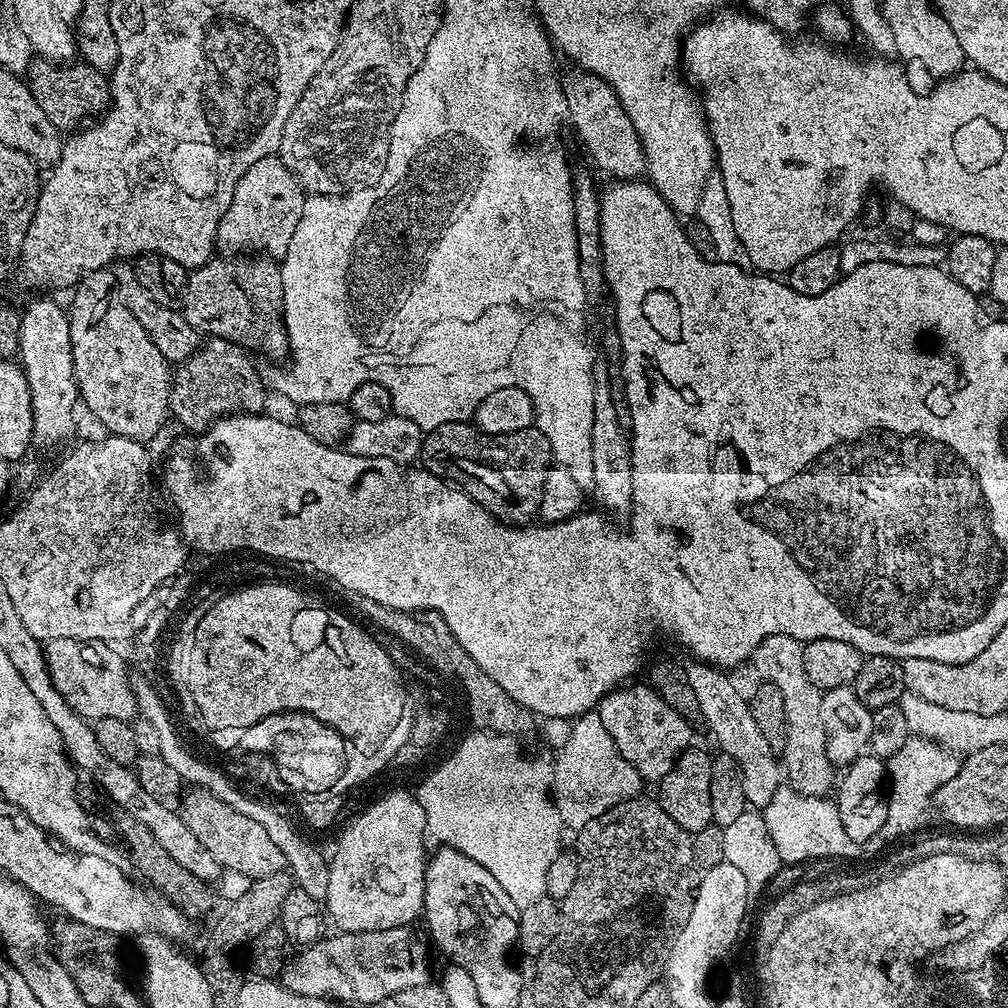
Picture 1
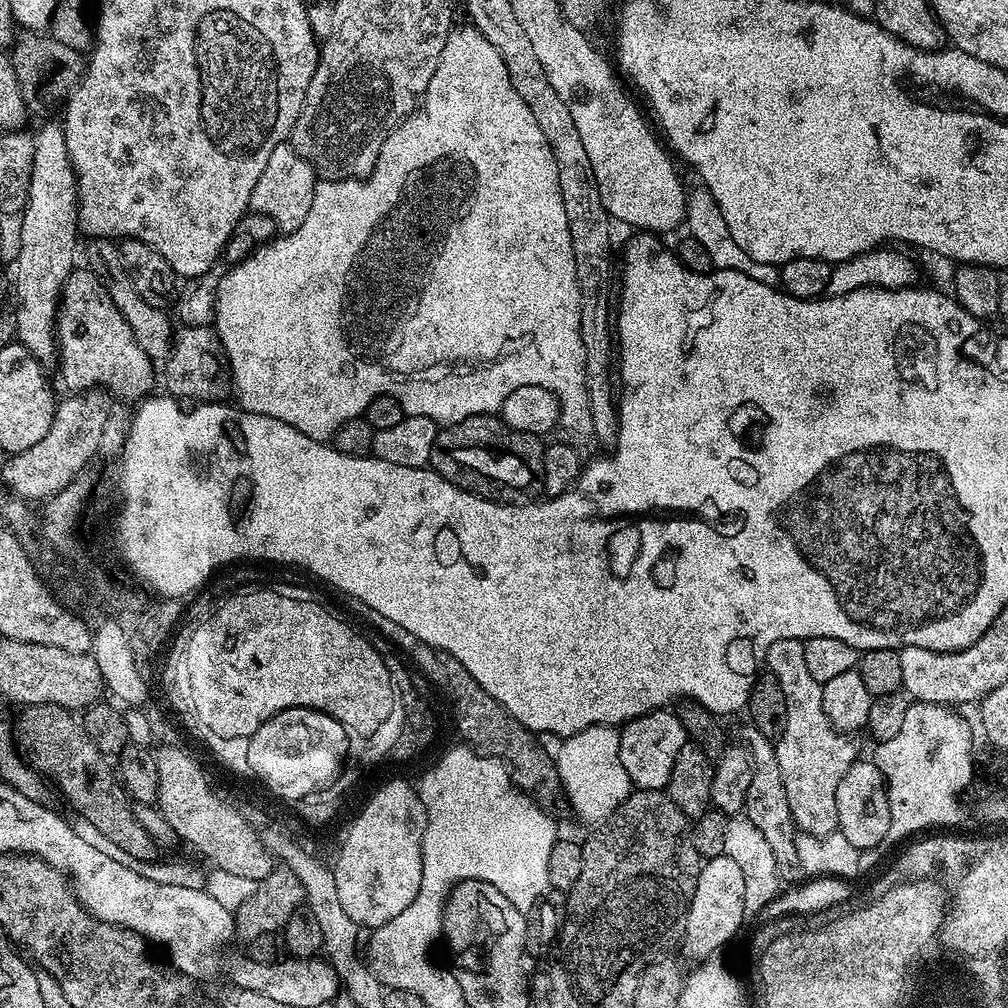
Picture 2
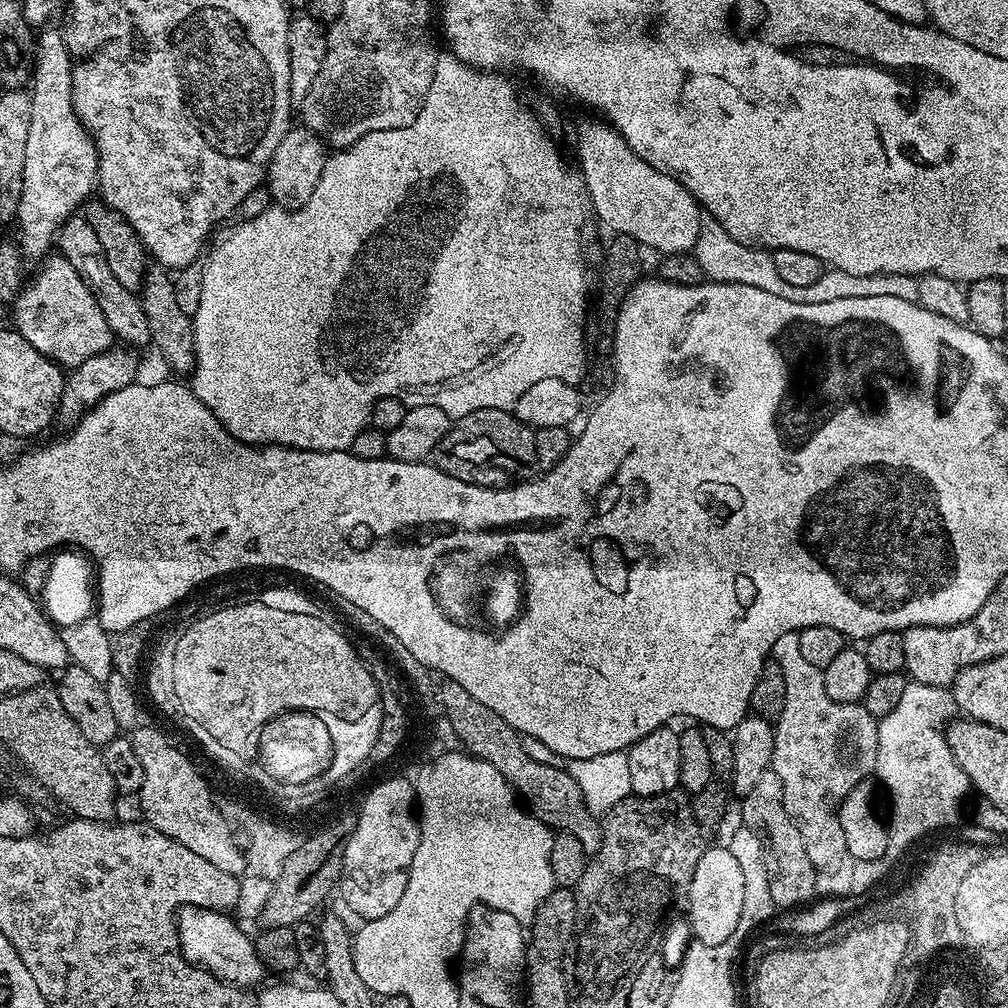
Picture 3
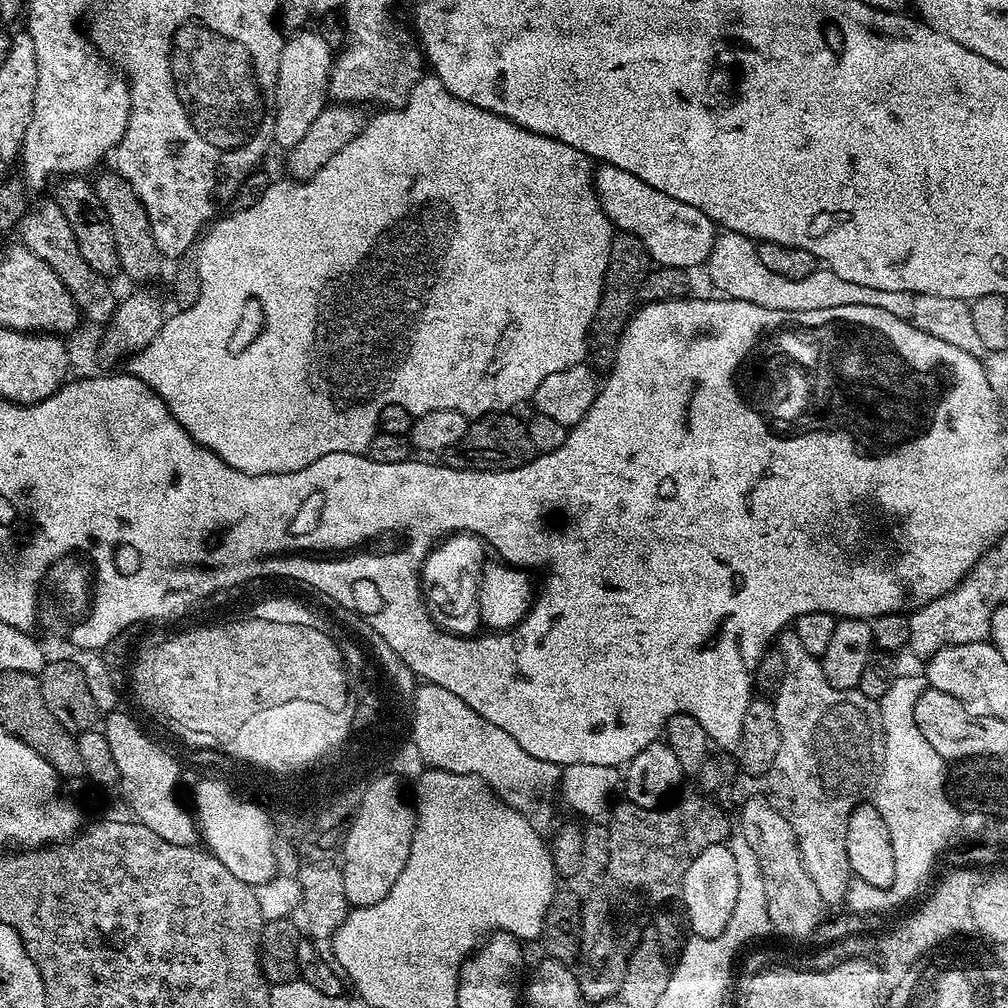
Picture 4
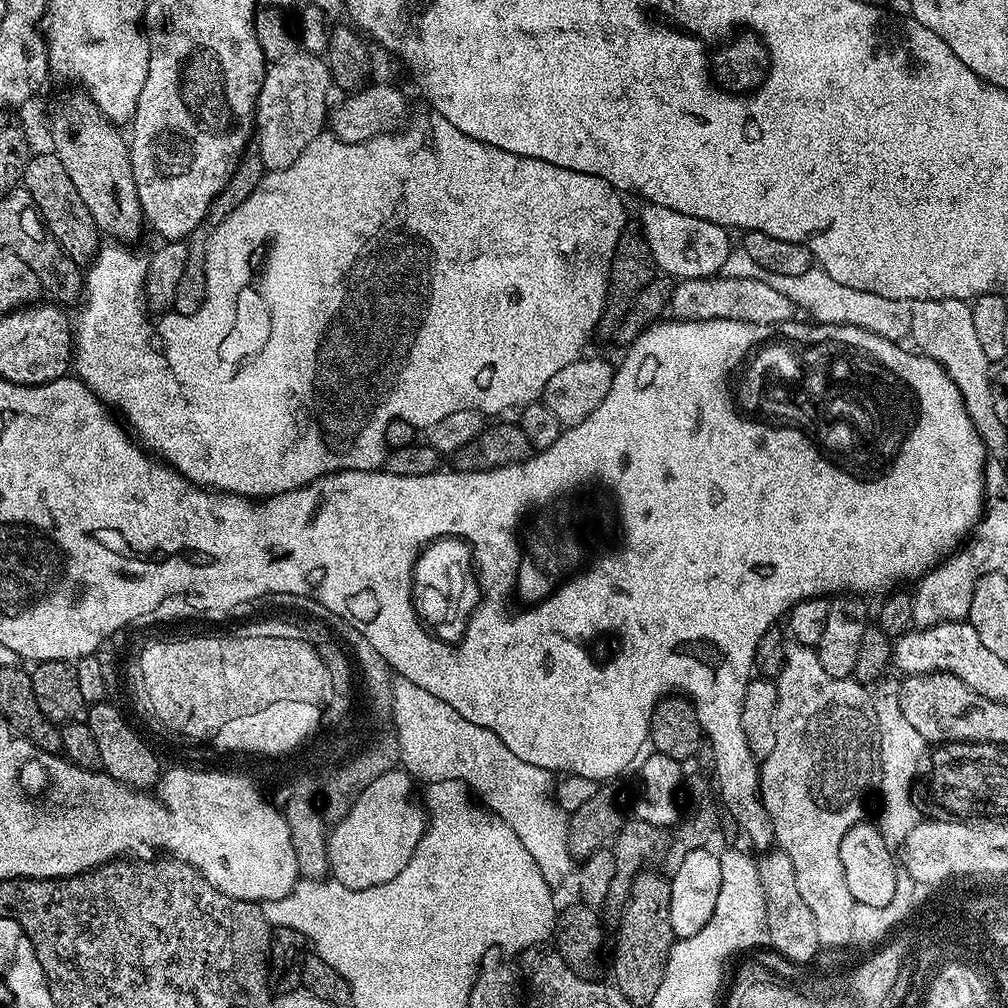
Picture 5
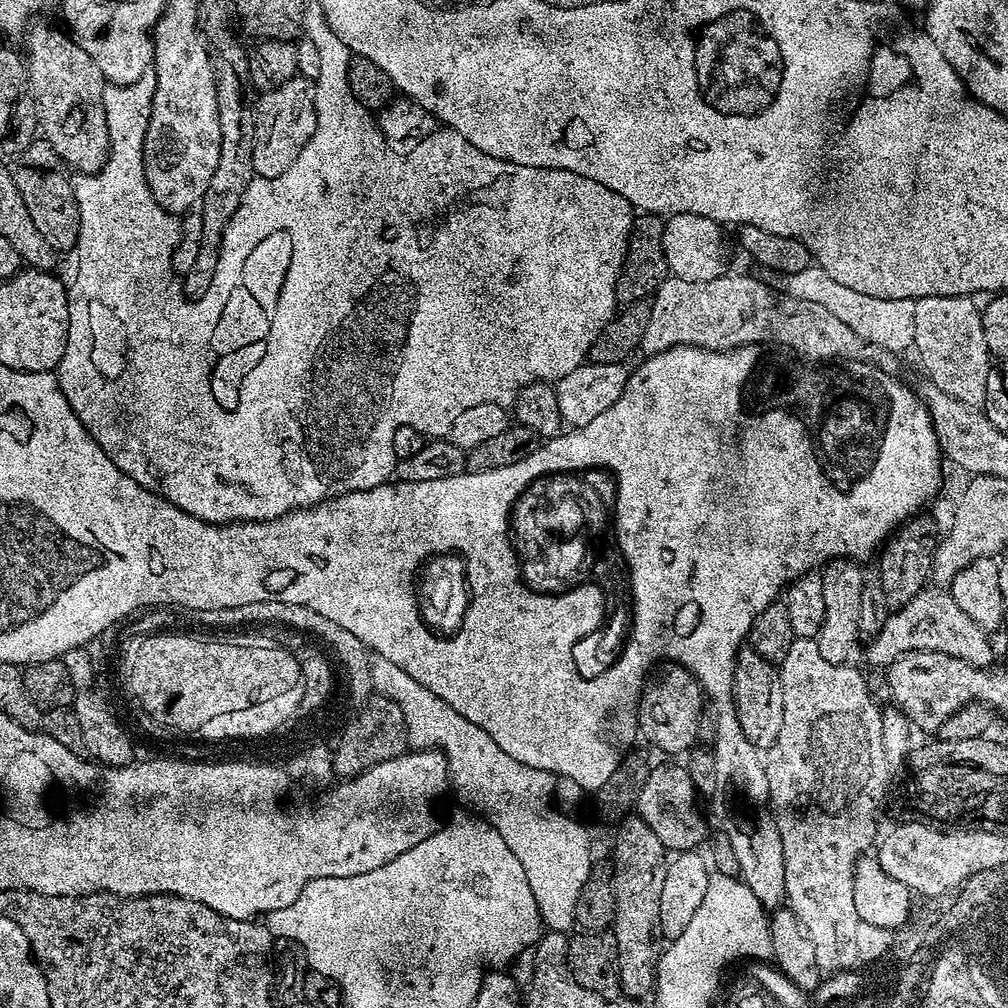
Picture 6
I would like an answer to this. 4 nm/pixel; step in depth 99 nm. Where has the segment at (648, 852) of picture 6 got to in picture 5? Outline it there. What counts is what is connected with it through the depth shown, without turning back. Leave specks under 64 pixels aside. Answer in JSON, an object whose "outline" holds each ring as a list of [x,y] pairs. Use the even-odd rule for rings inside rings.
{"outline":[[[641,870],[633,878],[632,891],[628,894],[627,903],[623,905],[620,925],[615,929],[618,934],[618,990],[637,1006],[651,1005],[654,994],[658,994],[658,986],[662,986],[662,974],[674,943],[668,909],[669,877],[655,876],[648,871]]]}

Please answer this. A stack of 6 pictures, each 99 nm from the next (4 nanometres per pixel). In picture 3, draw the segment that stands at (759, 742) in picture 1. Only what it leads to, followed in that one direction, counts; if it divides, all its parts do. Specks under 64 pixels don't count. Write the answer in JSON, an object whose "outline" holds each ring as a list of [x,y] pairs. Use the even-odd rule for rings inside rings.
{"outline":[[[770,770],[764,772],[762,778],[758,778],[758,782],[754,782],[754,786],[742,797],[741,804],[744,804],[740,808],[742,824],[755,832],[763,844],[766,880],[775,907],[787,910],[807,905],[817,895],[815,880],[818,869],[810,862],[810,854],[806,854],[800,827],[786,810],[778,774]]]}

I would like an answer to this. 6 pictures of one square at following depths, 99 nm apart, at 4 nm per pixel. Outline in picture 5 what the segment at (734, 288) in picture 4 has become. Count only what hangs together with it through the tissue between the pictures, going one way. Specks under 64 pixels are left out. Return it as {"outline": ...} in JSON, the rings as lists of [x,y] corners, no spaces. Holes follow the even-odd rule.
{"outline":[[[736,246],[728,253],[722,272],[723,275],[730,278],[754,278],[774,286],[774,290],[786,294],[786,298],[790,298],[790,302],[795,304],[797,309],[804,310],[804,308],[808,308],[809,314],[813,316],[811,319],[820,324],[849,324],[850,326],[858,326],[859,328],[870,330],[882,338],[897,342],[903,341],[905,339],[903,336],[907,337],[912,330],[912,306],[909,301],[899,300],[898,298],[882,298],[882,294],[870,294],[862,290],[850,290],[850,286],[842,286],[842,282],[834,282],[834,278],[830,278],[830,274],[826,274],[824,269],[819,266],[808,268],[806,274],[798,274],[797,276],[770,274],[770,270],[762,270],[762,266],[758,266],[758,262],[754,262],[754,258],[750,258],[750,254],[746,254],[743,246]]]}

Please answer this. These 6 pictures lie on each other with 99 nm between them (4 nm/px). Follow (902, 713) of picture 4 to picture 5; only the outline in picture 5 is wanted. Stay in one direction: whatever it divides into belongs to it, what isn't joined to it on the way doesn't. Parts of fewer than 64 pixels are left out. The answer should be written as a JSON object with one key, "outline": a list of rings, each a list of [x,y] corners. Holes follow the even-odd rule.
{"outline":[[[885,674],[875,681],[874,687],[871,689],[872,705],[874,706],[874,714],[878,718],[878,734],[880,735],[880,772],[884,776],[884,828],[880,833],[887,844],[894,845],[905,833],[911,828],[912,821],[916,819],[915,808],[912,808],[911,800],[908,800],[908,783],[918,779],[916,772],[920,768],[920,763],[926,760],[926,743],[921,734],[918,734],[914,727],[906,722],[905,715],[902,714],[899,706],[899,686],[901,677],[899,675]]]}

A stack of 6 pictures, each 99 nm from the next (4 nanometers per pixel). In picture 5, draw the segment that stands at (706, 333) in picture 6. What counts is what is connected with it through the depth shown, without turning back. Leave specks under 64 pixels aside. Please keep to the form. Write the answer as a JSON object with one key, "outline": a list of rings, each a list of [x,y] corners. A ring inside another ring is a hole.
{"outline":[[[723,274],[709,276],[703,280],[681,280],[672,289],[670,312],[673,317],[682,320],[749,320],[755,324],[781,324],[783,320],[793,319],[798,309],[774,286],[754,278],[730,278]]]}

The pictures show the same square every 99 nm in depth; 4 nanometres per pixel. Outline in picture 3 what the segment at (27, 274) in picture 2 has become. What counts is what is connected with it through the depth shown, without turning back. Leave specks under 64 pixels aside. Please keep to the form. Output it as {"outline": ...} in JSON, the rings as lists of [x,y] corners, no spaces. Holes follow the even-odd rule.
{"outline":[[[56,32],[39,33],[38,47],[34,53],[34,75],[30,80],[32,109],[30,110],[30,135],[26,138],[26,166],[22,169],[22,194],[14,217],[15,223],[20,223],[18,243],[23,255],[29,261],[30,259],[37,262],[43,261],[53,251],[60,234],[60,227],[71,216],[77,215],[78,209],[93,195],[98,184],[96,144],[77,118],[72,105],[73,63],[69,45],[63,35],[59,36]]]}

